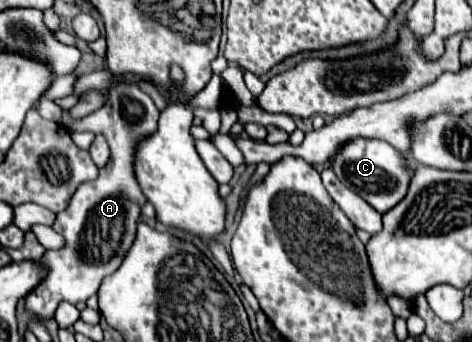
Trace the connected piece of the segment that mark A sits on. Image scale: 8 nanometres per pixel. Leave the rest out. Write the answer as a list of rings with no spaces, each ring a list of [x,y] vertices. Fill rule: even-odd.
[[[136,84],[112,86],[106,104],[81,120],[73,120],[67,111],[63,112],[64,127],[75,132],[102,134],[110,146],[112,156],[110,162],[100,170],[100,176],[92,182],[80,184],[68,208],[56,216],[52,228],[66,238],[66,246],[62,250],[48,250],[42,256],[42,262],[46,262],[50,272],[42,280],[42,284],[26,296],[26,308],[32,316],[42,320],[52,318],[62,300],[68,300],[72,304],[86,302],[92,294],[96,294],[102,278],[120,268],[126,252],[136,238],[140,204],[146,204],[146,198],[134,178],[134,150],[138,140],[156,130],[158,114],[160,110],[152,102],[152,98]]]

